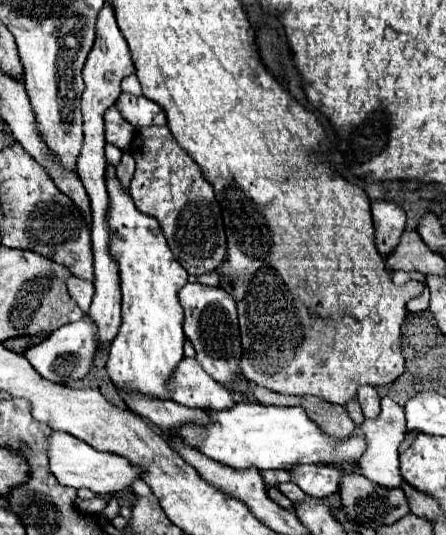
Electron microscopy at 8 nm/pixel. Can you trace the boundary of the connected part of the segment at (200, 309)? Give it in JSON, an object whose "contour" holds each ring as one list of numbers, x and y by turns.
{"contour":[[194,282,180,288,178,300,184,308,184,334,196,350,196,360,216,382,232,388,242,354,234,298,222,288,210,288,200,282]]}

